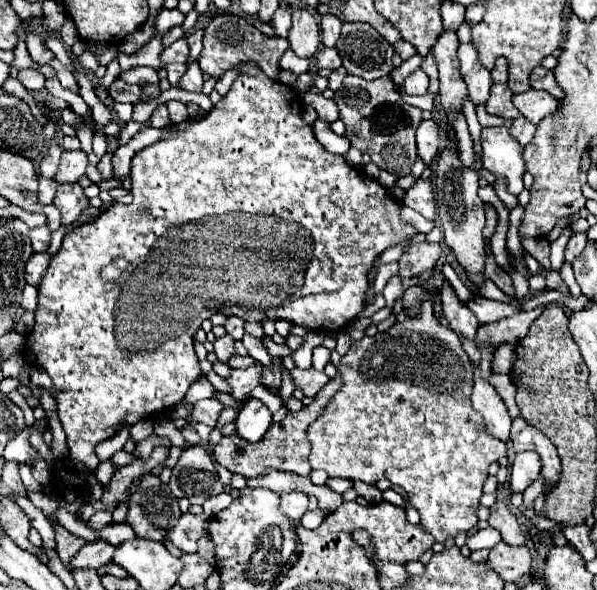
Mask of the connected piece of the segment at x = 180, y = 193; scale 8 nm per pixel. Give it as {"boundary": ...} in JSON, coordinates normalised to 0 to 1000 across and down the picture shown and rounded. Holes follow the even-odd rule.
{"boundary":[[[420,103],[410,110],[397,110],[390,117],[400,120],[400,131],[390,137],[384,158],[347,192],[347,198],[323,208],[313,205],[300,208],[296,225],[276,229],[270,239],[243,249],[223,266],[223,283],[219,283],[223,344],[186,347],[159,375],[139,378],[122,392],[116,392],[106,405],[99,429],[85,439],[82,456],[72,466],[72,476],[65,483],[65,524],[59,527],[59,554],[45,568],[45,595],[52,598],[52,608],[59,608],[59,615],[72,622],[89,642],[89,673],[95,683],[95,700],[106,731],[112,737],[116,781],[139,785],[149,795],[149,798],[122,798],[119,785],[104,788],[102,798],[92,802],[89,810],[89,819],[99,819],[102,829],[109,825],[126,829],[142,819],[159,819],[156,798],[166,788],[166,778],[159,775],[159,754],[166,747],[189,741],[193,731],[199,731],[199,720],[209,717],[223,720],[233,710],[250,710],[253,703],[270,700],[273,693],[283,693],[286,686],[300,683],[317,663],[320,649],[340,639],[333,608],[323,595],[323,568],[337,554],[340,541],[353,541],[360,531],[374,531],[380,537],[394,534],[414,547],[444,547],[444,544],[474,541],[491,551],[514,551],[531,561],[571,561],[611,520],[611,493],[618,486],[615,463],[625,453],[628,436],[638,432],[645,422],[652,422],[652,415],[658,419],[698,395],[688,381],[668,371],[665,341],[658,341],[655,331],[631,307],[621,307],[608,290],[585,280],[578,266],[551,259],[528,236],[521,212],[514,212],[504,198],[504,178],[501,171],[494,171],[497,168],[494,158],[481,144],[454,137],[437,120],[437,114],[424,110]],[[484,466],[531,466],[531,473],[538,469],[558,469],[558,473],[551,480],[544,476],[531,483],[524,480],[521,493],[531,497],[518,497],[518,486],[511,480],[514,500],[494,503],[484,500]]]}

